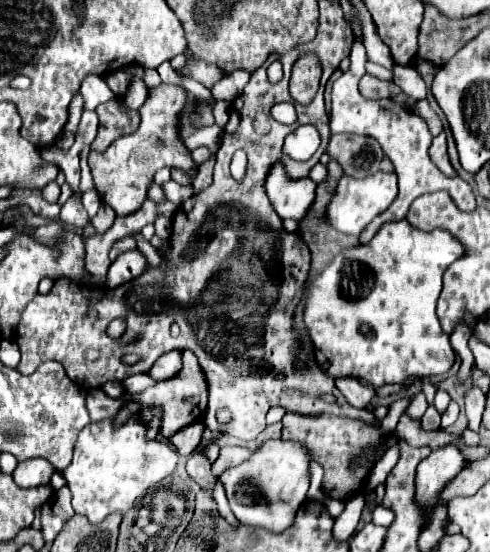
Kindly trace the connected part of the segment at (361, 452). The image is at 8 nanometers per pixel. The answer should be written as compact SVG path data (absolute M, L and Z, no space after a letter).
M400 398L396 400L388 416L380 424L368 424L362 420L350 420L350 418L338 418L330 414L316 414L316 416L306 416L306 414L296 414L296 412L286 412L282 418L282 438L300 438L300 442L306 442L310 450L314 450L314 460L324 468L324 478L322 478L322 490L336 500L346 502L352 498L356 492L362 492L366 488L368 474L372 466L378 460L378 452L382 448L382 438L392 432L398 424L398 418L406 412L408 404L412 398Z

